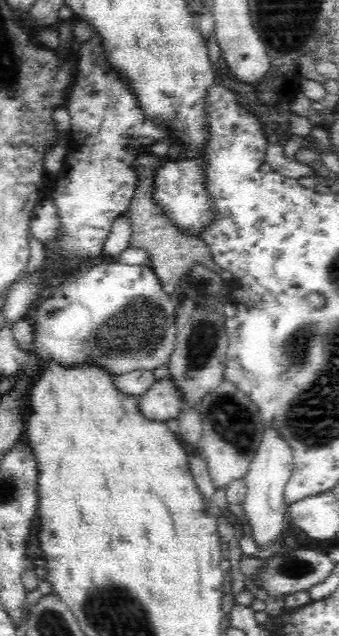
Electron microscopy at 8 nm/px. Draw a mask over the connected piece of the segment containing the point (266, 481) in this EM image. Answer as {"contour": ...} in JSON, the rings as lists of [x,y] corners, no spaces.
{"contour":[[[270,427],[264,429],[257,453],[243,477],[247,482],[248,490],[242,509],[251,527],[251,538],[259,545],[259,549],[271,547],[276,540],[282,538],[287,529],[283,492],[293,468],[293,450],[287,444],[287,440],[281,437],[275,429],[270,429]]]}

